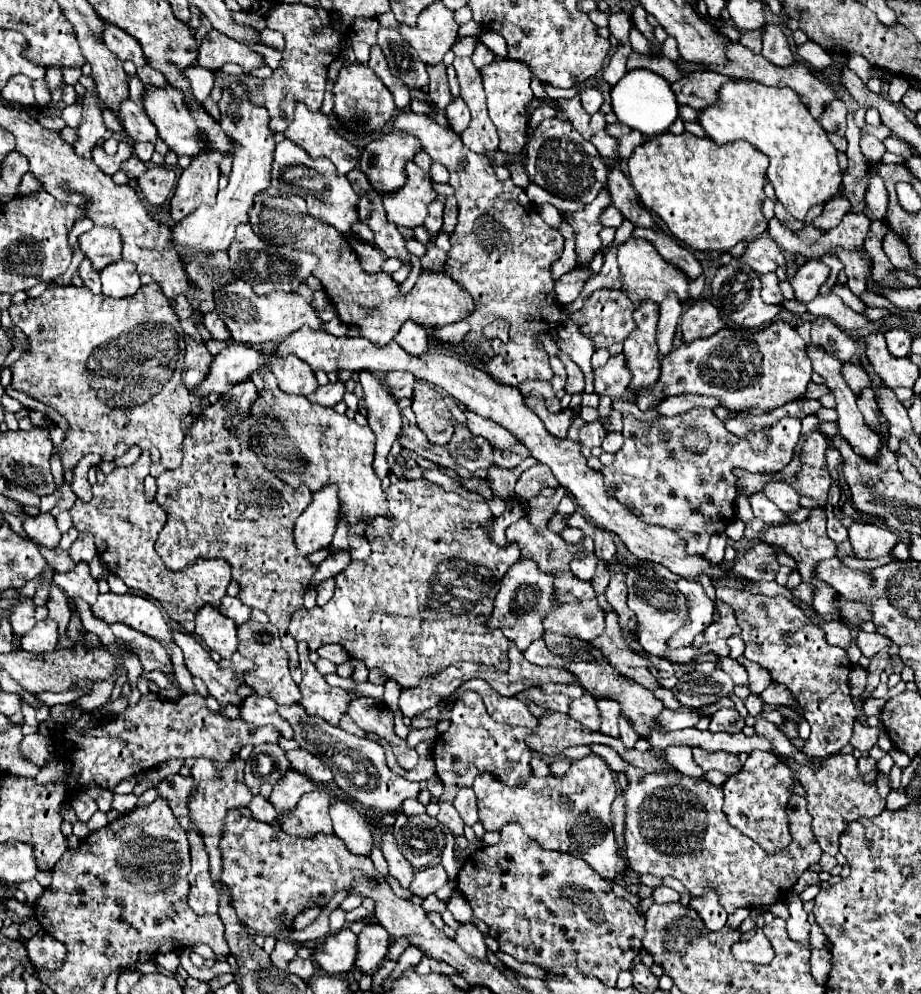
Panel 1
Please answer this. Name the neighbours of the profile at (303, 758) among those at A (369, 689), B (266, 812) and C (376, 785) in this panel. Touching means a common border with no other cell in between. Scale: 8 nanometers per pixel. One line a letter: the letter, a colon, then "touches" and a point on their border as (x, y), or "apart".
A: apart
B: apart
C: touches (320, 759)

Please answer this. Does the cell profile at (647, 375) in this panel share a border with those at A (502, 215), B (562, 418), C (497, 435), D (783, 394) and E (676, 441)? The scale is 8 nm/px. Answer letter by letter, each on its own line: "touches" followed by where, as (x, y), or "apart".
A: touches (634, 321)
B: apart
C: apart
D: touches (656, 378)
E: apart

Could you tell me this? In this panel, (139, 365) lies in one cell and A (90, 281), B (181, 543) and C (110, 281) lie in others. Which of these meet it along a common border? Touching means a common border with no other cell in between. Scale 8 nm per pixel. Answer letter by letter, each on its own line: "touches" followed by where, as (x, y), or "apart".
A: touches (90, 290)
B: touches (183, 454)
C: touches (122, 296)

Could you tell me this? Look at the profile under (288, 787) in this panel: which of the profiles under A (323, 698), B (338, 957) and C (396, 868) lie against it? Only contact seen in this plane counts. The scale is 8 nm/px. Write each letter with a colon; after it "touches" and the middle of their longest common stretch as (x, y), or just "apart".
A: apart
B: apart
C: apart

